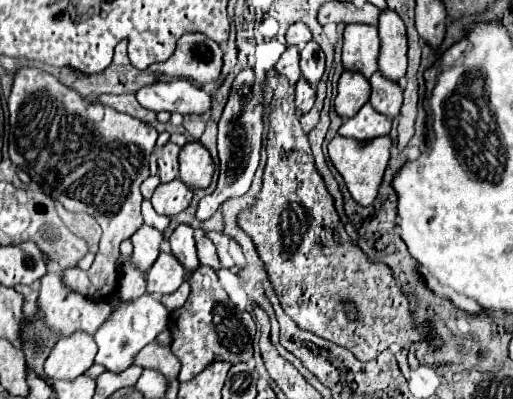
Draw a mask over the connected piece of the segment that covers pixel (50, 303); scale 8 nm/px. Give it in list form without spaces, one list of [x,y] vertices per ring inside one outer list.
[[[48,272],[46,276],[42,276],[42,286],[40,286],[40,296],[38,296],[38,306],[44,314],[46,324],[52,330],[58,330],[62,336],[70,336],[76,330],[84,330],[88,334],[94,334],[102,322],[110,316],[110,306],[108,303],[88,302],[82,294],[72,294],[72,290],[68,290],[64,286],[62,280],[62,272]]]

